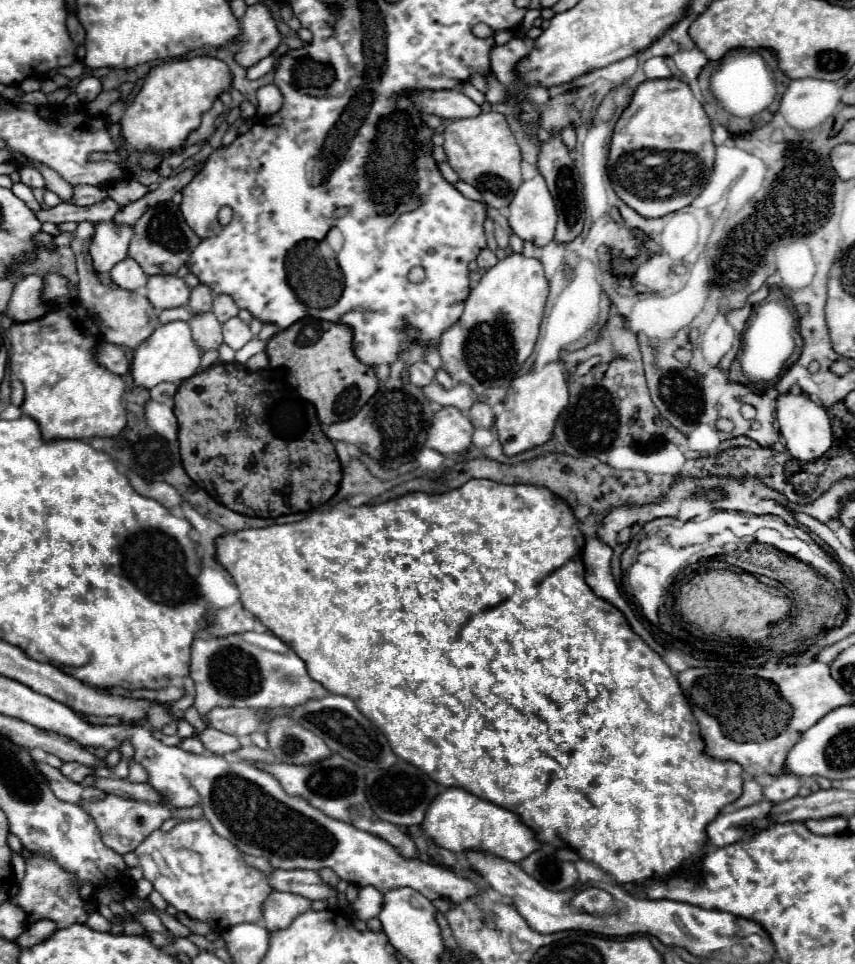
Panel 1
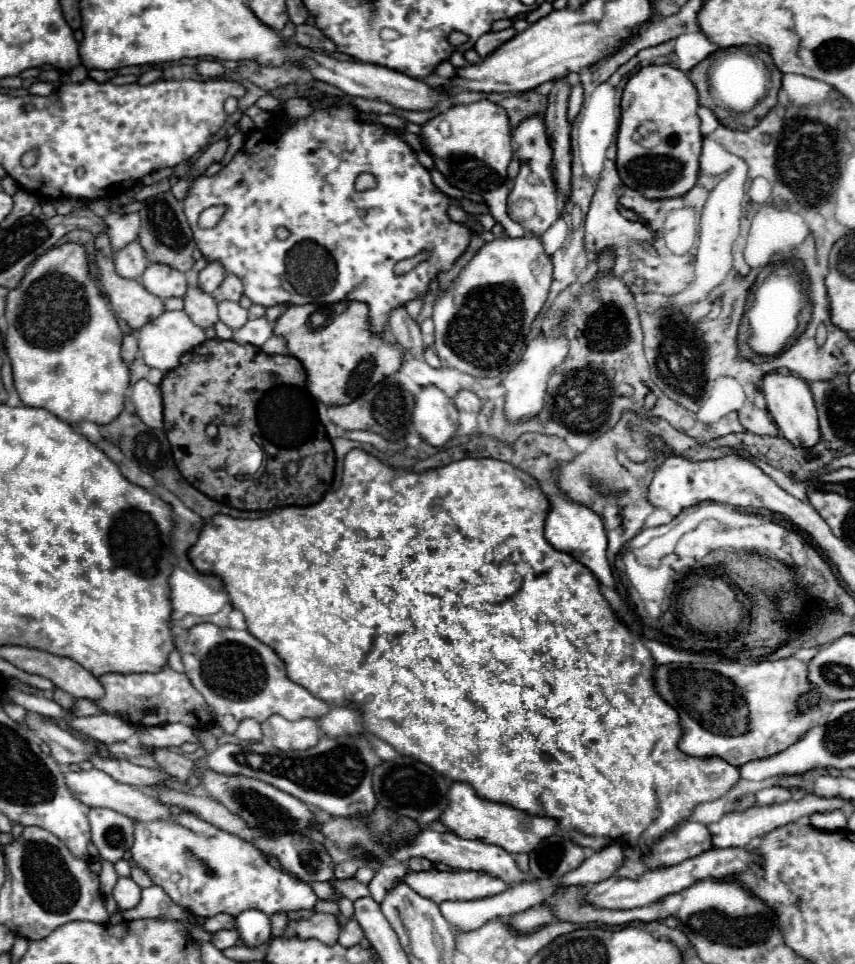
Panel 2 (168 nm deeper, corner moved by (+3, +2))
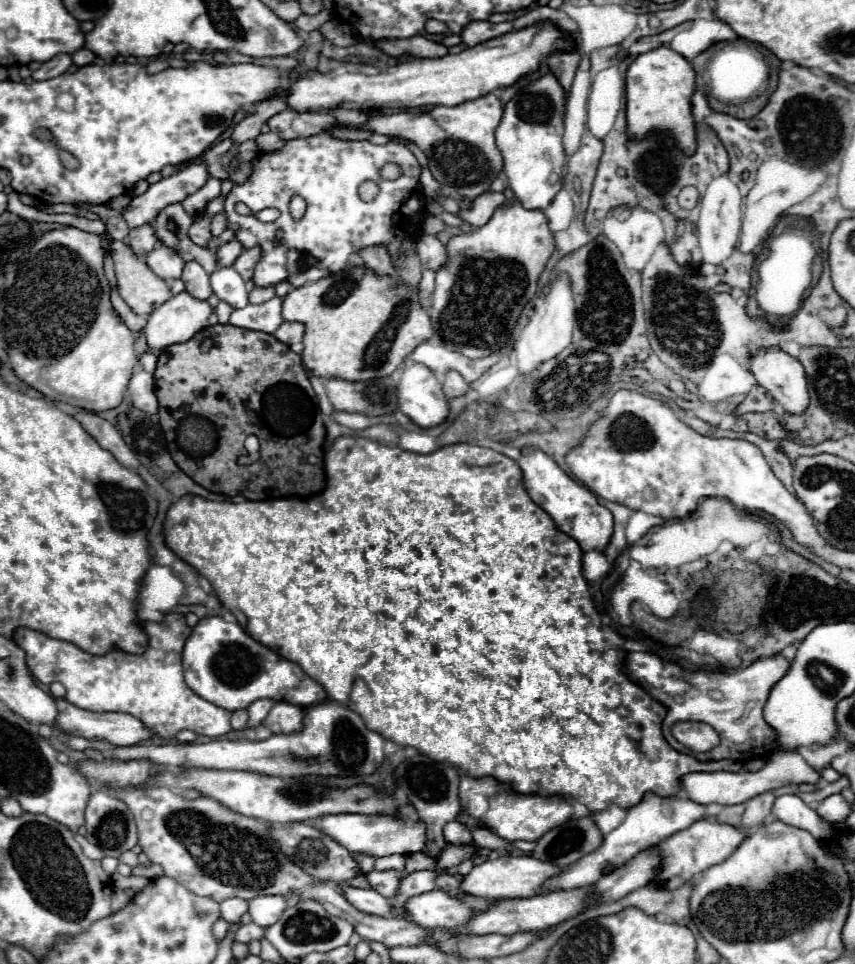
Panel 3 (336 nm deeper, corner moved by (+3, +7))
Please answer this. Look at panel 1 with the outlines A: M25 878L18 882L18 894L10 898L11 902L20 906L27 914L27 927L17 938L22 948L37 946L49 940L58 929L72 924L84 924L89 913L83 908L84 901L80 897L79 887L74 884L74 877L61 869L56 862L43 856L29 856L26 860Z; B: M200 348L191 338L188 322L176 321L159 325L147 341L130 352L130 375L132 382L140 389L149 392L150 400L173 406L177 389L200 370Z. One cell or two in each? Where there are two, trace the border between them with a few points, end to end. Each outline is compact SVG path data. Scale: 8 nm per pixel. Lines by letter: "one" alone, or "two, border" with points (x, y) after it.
A: two, border (27, 923), (46, 917), (56, 923), (57, 929)
B: two, border (179, 385), (171, 381), (165, 381), (154, 385), (148, 391)

